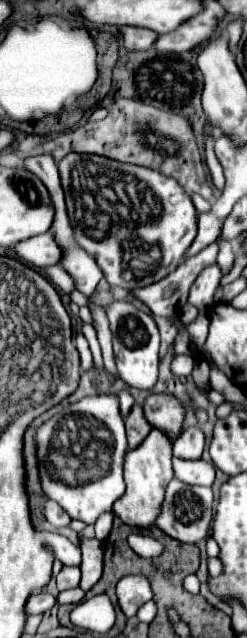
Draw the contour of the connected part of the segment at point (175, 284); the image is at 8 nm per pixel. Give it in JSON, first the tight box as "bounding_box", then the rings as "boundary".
{"bounding_box":[133,243,219,317],"boundary":[[[211,243],[201,253],[191,259],[185,259],[173,273],[169,273],[159,283],[153,283],[143,289],[133,289],[135,299],[153,307],[153,315],[157,317],[173,317],[179,315],[183,305],[187,303],[191,283],[199,277],[203,269],[217,263],[219,243]]]}

